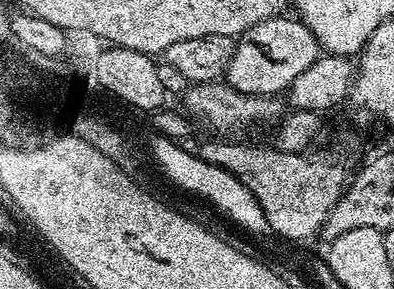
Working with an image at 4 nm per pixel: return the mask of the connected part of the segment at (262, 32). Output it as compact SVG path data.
M286 16L264 19L237 38L234 54L224 74L225 84L244 95L282 95L302 72L308 71L308 67L316 63L320 55L318 40L297 16Z

